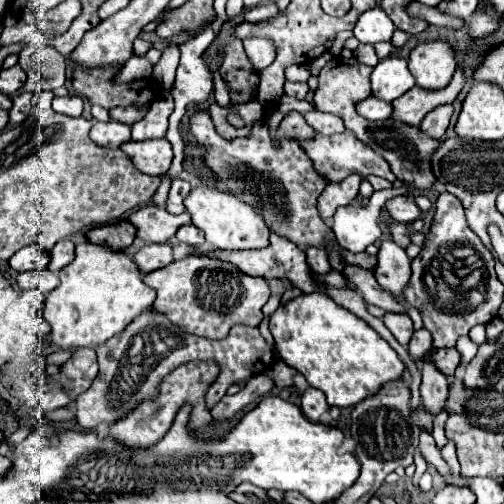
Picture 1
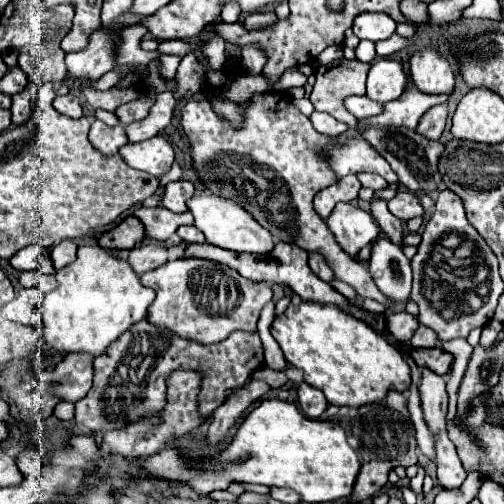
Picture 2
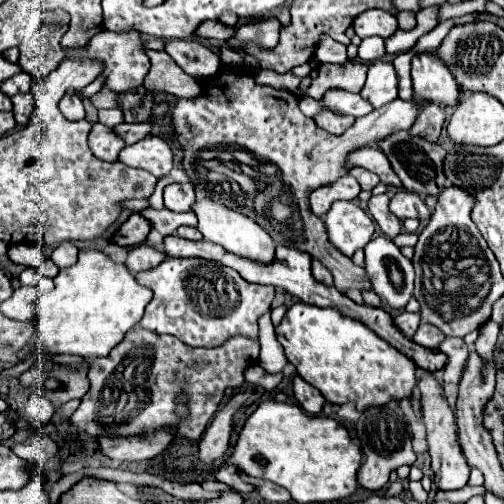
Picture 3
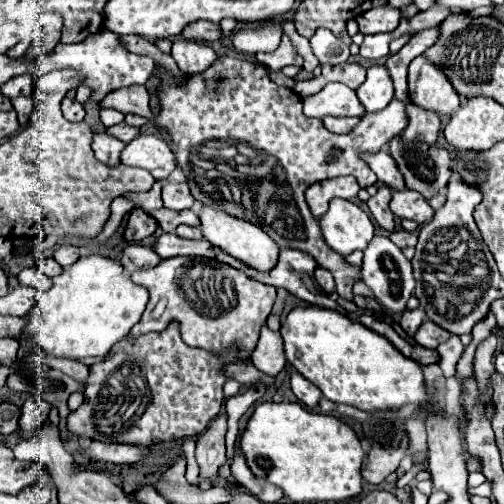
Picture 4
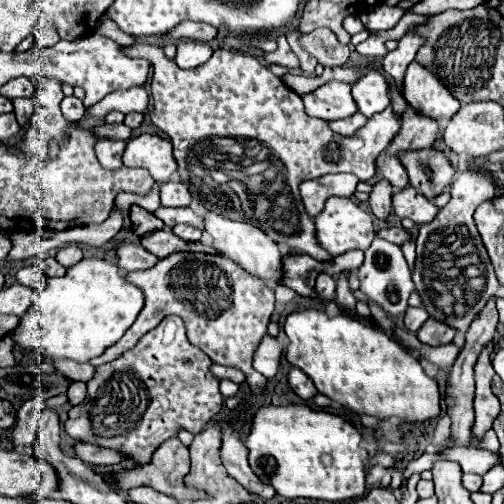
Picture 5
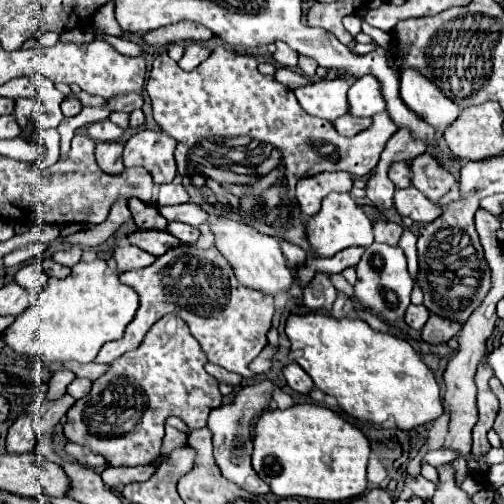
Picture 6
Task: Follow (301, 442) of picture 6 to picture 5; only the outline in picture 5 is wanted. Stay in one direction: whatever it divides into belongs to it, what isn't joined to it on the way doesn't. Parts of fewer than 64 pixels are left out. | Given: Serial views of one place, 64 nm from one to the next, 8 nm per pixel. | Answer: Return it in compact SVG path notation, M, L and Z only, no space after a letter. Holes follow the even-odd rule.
M288 404L288 406L260 406L252 418L252 428L246 438L248 460L254 472L268 472L268 484L280 492L286 500L324 500L324 502L342 502L350 498L360 498L364 494L364 458L368 452L360 446L360 432L346 420L324 410L312 410L306 404Z

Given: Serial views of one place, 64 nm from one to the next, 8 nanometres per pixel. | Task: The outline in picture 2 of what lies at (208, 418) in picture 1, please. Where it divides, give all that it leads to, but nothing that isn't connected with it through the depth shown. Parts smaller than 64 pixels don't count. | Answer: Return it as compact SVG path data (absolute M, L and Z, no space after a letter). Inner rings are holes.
M176 370L168 376L168 392L166 392L166 406L160 414L156 416L148 416L148 418L140 418L124 428L118 430L108 430L104 436L106 446L112 452L124 454L124 456L150 456L154 452L158 452L168 440L172 438L180 438L184 434L188 434L190 430L198 428L200 424L204 424L206 420L200 416L198 412L198 392L200 392L200 384L202 384L202 374L200 370Z

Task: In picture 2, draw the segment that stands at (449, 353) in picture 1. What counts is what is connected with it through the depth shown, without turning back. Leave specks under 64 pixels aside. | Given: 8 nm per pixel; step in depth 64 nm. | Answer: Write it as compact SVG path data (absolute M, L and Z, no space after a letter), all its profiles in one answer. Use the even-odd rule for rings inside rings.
M408 348L410 356L416 360L416 364L420 368L430 368L434 370L436 374L448 374L450 372L450 366L452 366L452 354L448 354L446 350L442 348L426 348L426 350L412 350Z

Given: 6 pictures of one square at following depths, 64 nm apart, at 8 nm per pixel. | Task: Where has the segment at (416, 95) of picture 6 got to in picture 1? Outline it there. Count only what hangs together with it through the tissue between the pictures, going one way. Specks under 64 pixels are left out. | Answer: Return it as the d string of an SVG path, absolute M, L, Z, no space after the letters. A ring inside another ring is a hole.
M446 40L420 42L408 58L408 68L422 88L444 88L456 70L454 46Z

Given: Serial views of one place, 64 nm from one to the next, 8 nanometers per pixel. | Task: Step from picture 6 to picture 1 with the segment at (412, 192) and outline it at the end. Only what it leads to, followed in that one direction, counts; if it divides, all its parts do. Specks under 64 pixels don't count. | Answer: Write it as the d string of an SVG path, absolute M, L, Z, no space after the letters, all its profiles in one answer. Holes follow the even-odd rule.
M394 196L386 202L384 208L390 214L390 218L400 224L410 224L416 218L420 218L420 214L422 214L420 208L416 208L414 198L410 198L410 196Z

